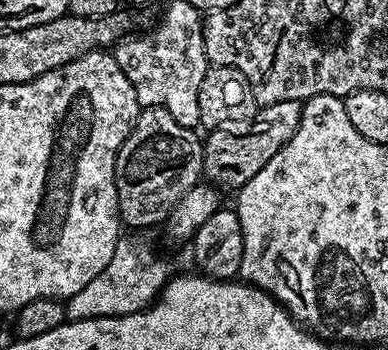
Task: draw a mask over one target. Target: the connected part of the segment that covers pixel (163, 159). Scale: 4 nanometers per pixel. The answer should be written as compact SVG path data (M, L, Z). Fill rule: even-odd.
M141 108L134 127L128 138L122 143L116 160L116 190L118 191L118 207L120 220L125 226L133 225L136 229L144 229L147 225L167 222L172 208L201 180L204 171L204 141L196 129L187 129L170 115L165 109Z

